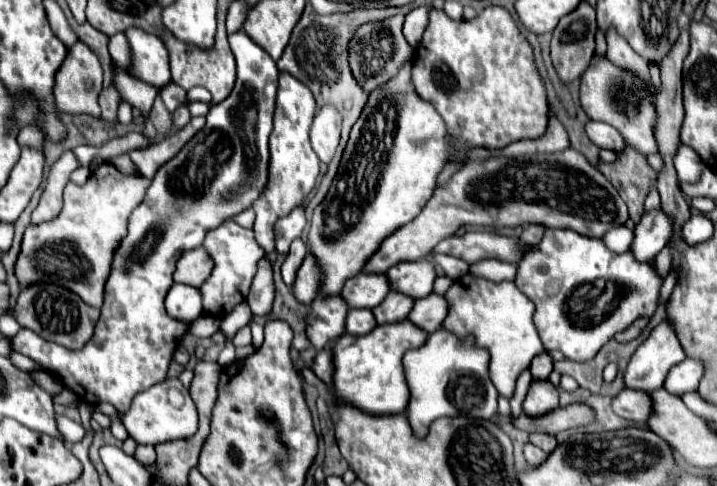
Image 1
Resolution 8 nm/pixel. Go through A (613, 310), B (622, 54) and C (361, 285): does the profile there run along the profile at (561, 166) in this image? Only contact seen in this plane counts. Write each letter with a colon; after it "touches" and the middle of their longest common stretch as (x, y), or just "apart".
A: touches (575, 231)
B: apart
C: touches (375, 272)

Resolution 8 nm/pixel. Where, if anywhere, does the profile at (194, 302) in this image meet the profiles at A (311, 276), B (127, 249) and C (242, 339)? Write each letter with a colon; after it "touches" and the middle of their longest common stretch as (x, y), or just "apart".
A: apart
B: touches (167, 311)
C: apart

